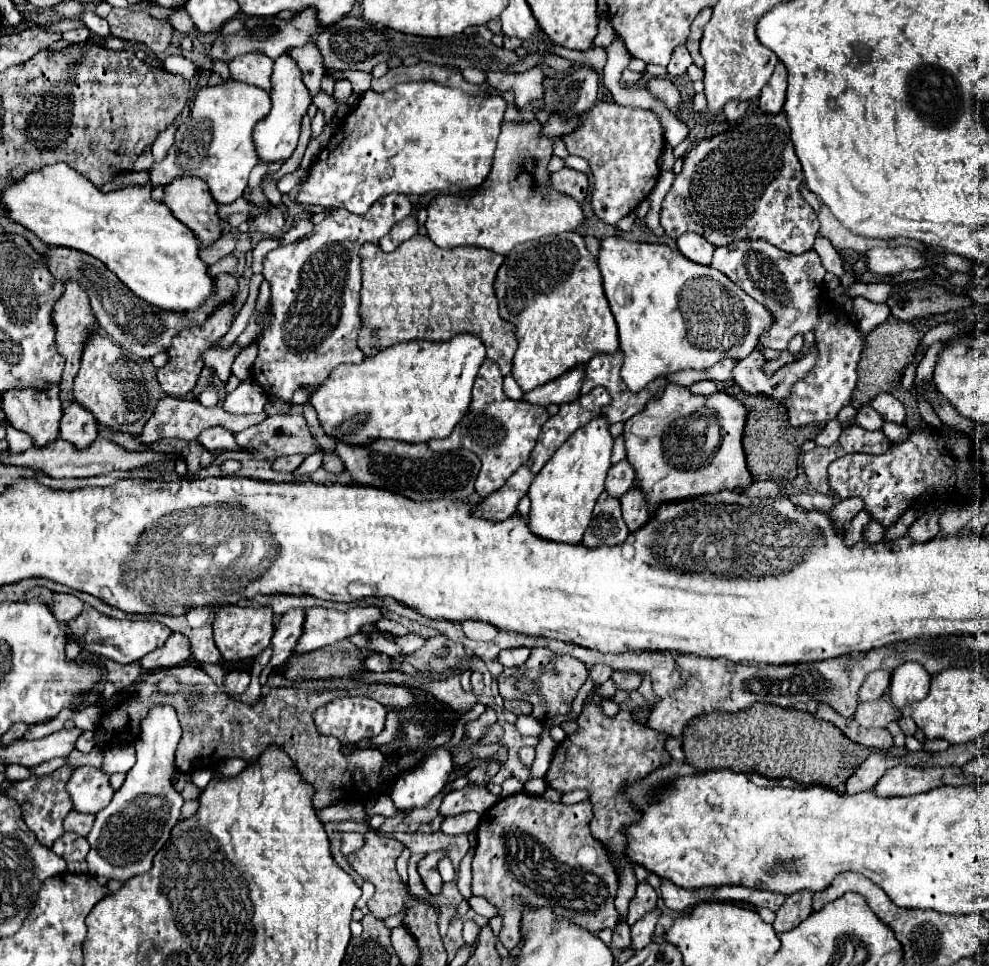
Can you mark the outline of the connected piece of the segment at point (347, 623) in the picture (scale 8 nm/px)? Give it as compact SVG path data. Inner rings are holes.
M311 607L305 609L303 635L293 647L293 655L311 653L315 649L337 643L345 637L351 637L361 631L363 625L373 625L383 615L379 607L353 607L347 611Z

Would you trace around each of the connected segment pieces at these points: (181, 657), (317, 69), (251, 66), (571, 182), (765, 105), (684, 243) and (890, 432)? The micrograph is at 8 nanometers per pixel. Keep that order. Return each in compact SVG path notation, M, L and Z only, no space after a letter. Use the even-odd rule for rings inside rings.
M173 633L163 647L139 659L139 665L145 673L149 673L153 669L169 669L175 665L183 665L189 655L191 655L191 649L187 649L187 641L183 641L179 633Z
M303 45L303 47L295 47L291 51L291 57L297 61L301 75L303 75L303 83L309 89L311 97L315 97L319 93L319 83L325 75L325 67L323 67L323 57L319 53L319 49L315 45Z
M247 53L243 57L237 57L237 61L231 61L231 79L261 87L265 91L271 91L271 67L273 59L263 57L259 53Z
M563 167L561 171L555 171L551 177L549 177L549 187L559 191L561 195L569 195L573 197L575 201L583 201L585 195L587 195L587 175L581 173L581 171L575 171L575 169L569 169L569 167Z
M777 63L771 81L761 89L759 107L765 113L781 113L785 101L785 89L787 89L787 73L783 63Z
M685 233L683 237L679 237L677 249L689 261L699 263L699 265L711 265L711 257L715 251L715 247L711 247L705 237L697 237L697 233Z
M884 421L882 431L893 443L902 443L906 441L910 433L905 425L898 425L889 421Z

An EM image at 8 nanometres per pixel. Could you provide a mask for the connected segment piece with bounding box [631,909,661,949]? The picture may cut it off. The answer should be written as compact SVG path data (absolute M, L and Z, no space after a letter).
M653 909L649 913L645 913L633 927L631 927L631 939L633 939L633 949L643 949L645 945L651 943L651 937L653 937L653 929L657 925L657 919L659 919L661 911L659 909Z

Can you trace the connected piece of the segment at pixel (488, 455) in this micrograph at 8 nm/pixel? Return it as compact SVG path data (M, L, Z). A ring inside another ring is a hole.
M485 359L473 387L473 401L465 417L459 421L459 425L453 429L453 433L445 439L431 441L429 447L433 451L451 451L451 449L471 449L481 459L481 471L477 477L477 493L479 497L487 497L493 491L497 491L513 473L517 467L527 461L531 449L537 443L537 437L541 433L543 423L549 419L547 409L537 405L527 405L525 401L513 401L503 393L503 375L499 373L499 367L495 361Z

